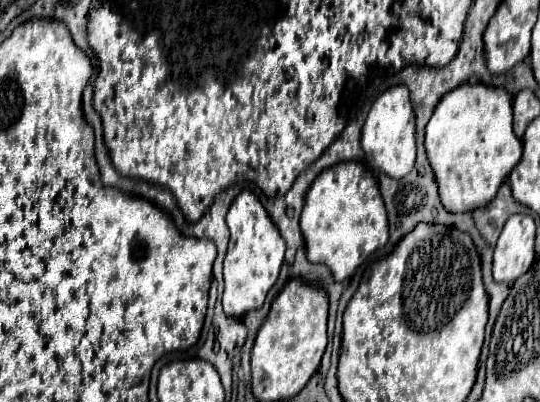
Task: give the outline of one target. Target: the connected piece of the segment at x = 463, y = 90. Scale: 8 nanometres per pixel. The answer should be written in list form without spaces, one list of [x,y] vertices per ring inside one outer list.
[[[465,83],[449,91],[437,103],[425,127],[425,147],[445,209],[463,213],[483,207],[497,195],[497,189],[523,155],[521,141],[513,133],[511,95],[503,87],[483,83]]]

